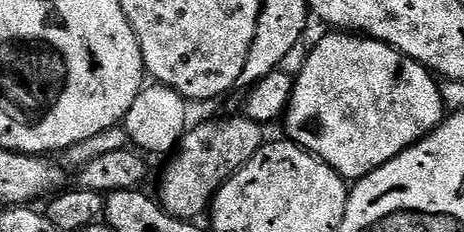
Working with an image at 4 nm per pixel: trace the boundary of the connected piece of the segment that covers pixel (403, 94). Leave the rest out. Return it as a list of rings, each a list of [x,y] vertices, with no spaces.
[[[346,30],[328,31],[328,36],[323,36],[308,51],[307,61],[299,75],[294,77],[295,89],[291,95],[291,101],[285,113],[285,121],[287,120],[286,139],[291,143],[299,145],[305,151],[313,153],[328,164],[335,172],[339,173],[344,180],[354,182],[363,176],[369,175],[373,170],[377,170],[385,162],[389,162],[395,156],[400,156],[406,148],[416,144],[417,141],[423,139],[431,133],[434,128],[438,128],[445,119],[445,111],[443,112],[443,92],[439,89],[440,81],[431,73],[428,68],[421,66],[416,60],[411,60],[407,56],[402,56],[397,49],[390,48],[387,44],[383,44],[380,40],[373,40],[366,36],[352,34]]]

